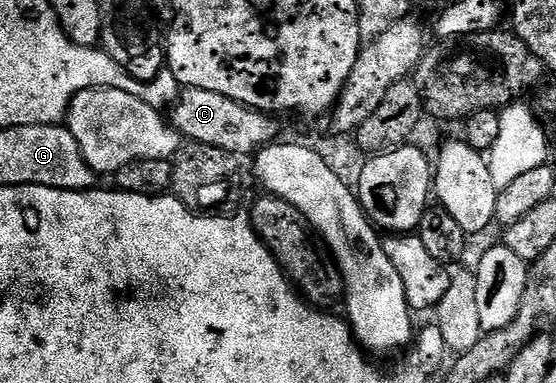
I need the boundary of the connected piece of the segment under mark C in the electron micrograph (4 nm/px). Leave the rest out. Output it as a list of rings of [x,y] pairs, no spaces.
[[[183,89],[178,94],[176,101],[173,103],[174,118],[172,114],[172,122],[183,139],[199,142],[200,144],[212,144],[216,148],[224,148],[224,152],[235,156],[247,154],[253,155],[264,146],[271,145],[275,141],[278,126],[273,117],[265,114],[262,110],[254,110],[250,106],[240,104],[236,100],[232,100],[228,96],[220,96],[220,92],[208,92],[207,90]]]

